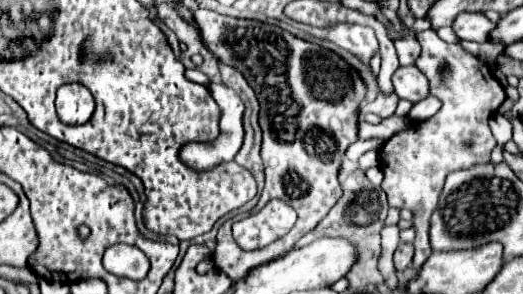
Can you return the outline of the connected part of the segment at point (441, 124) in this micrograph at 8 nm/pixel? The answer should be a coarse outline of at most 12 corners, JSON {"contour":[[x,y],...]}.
{"contour":[[433,29],[415,65],[443,105],[379,147],[389,207],[413,211],[413,267],[447,175],[489,161],[493,71]]}

